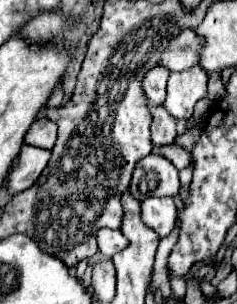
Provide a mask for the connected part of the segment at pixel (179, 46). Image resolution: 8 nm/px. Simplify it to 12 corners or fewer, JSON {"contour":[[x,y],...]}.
{"contour":[[181,31],[161,55],[169,71],[199,63],[203,37]]}

